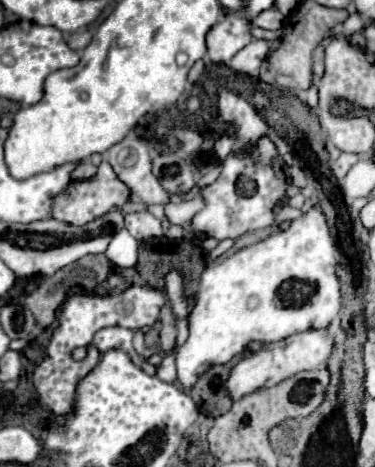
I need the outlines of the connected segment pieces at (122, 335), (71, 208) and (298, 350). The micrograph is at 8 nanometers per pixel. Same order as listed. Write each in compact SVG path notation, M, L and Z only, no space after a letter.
M104 327L100 329L96 335L94 335L94 345L100 349L100 351L108 351L108 349L124 349L132 359L134 363L138 363L138 367L142 367L146 373L154 375L156 373L156 367L150 365L132 345L132 331L126 329L126 327Z
M104 159L98 165L98 173L92 179L72 181L70 187L66 191L62 191L62 195L58 195L58 199L54 199L52 215L60 221L66 221L66 223L72 223L72 225L82 225L82 223L88 223L90 219L96 219L98 215L104 215L112 207L124 205L126 201L128 201L128 187L116 177L110 163Z
M308 329L302 333L290 335L282 341L266 343L258 353L252 353L250 357L244 357L236 363L236 367L232 369L232 373L228 377L230 397L236 401L242 395L272 387L274 383L280 383L282 379L296 375L300 371L322 367L332 353L332 345L334 345L334 337L328 333L328 329Z

